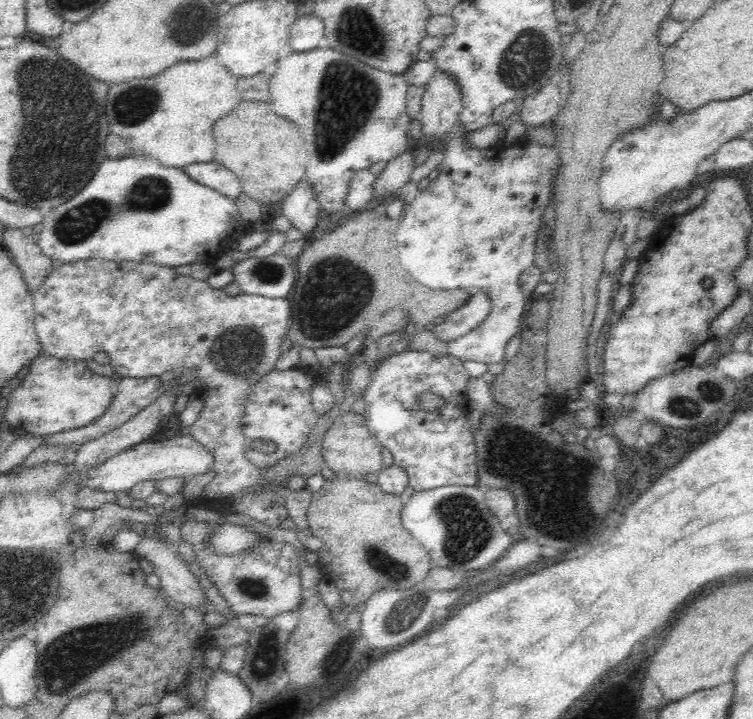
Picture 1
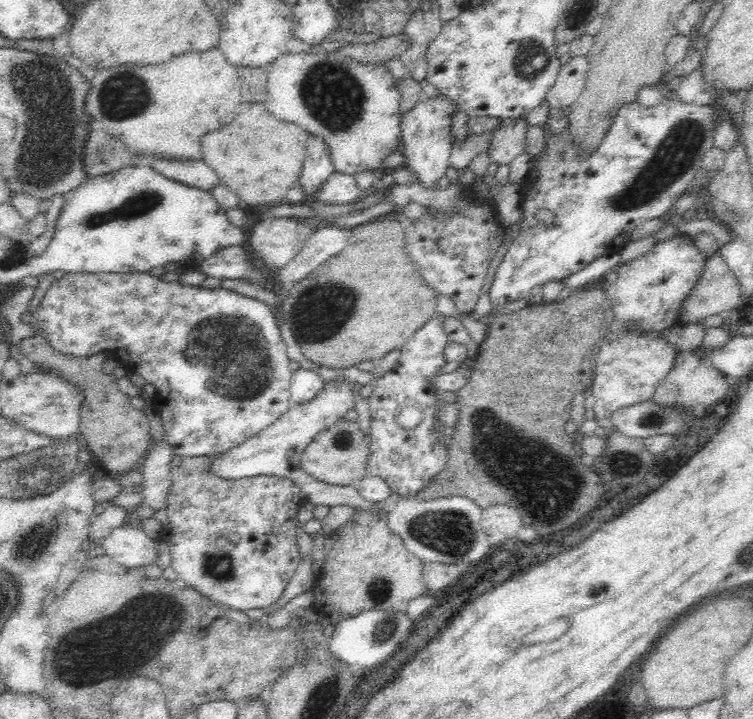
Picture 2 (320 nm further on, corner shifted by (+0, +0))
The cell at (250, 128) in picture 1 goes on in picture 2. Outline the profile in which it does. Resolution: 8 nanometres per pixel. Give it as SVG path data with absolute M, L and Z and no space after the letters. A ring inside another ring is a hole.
M246 104L244 110L228 126L222 126L222 130L214 130L202 138L202 158L218 174L219 184L236 193L241 203L250 206L257 204L272 206L282 202L294 182L299 180L302 162L306 158L306 138L308 138L306 130L276 120L266 110L264 104Z

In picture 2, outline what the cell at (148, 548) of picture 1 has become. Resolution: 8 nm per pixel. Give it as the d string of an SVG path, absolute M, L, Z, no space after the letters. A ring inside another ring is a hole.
M122 524L103 538L99 551L119 565L142 569L154 563L156 551L160 547L162 545L158 538L147 535L132 525Z

